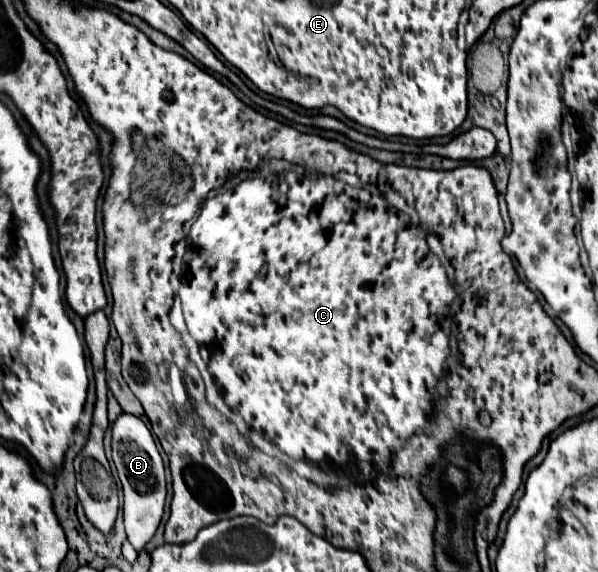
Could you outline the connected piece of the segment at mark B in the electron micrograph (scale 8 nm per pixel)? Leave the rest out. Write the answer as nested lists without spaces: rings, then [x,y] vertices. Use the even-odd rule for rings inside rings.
[[[122,413],[112,427],[112,459],[118,469],[118,477],[124,489],[124,525],[128,541],[136,551],[142,551],[146,543],[154,537],[166,501],[166,477],[164,463],[154,443],[154,437],[146,423],[136,417]]]

